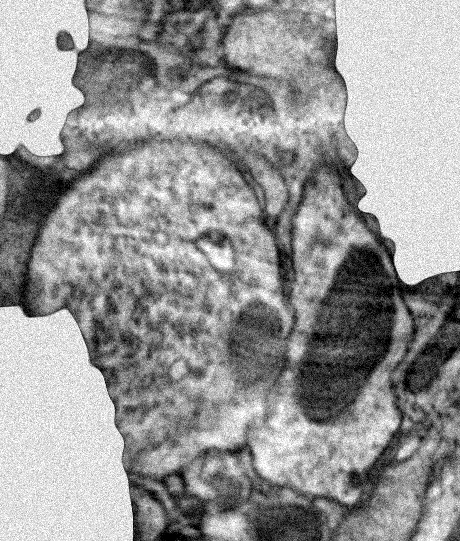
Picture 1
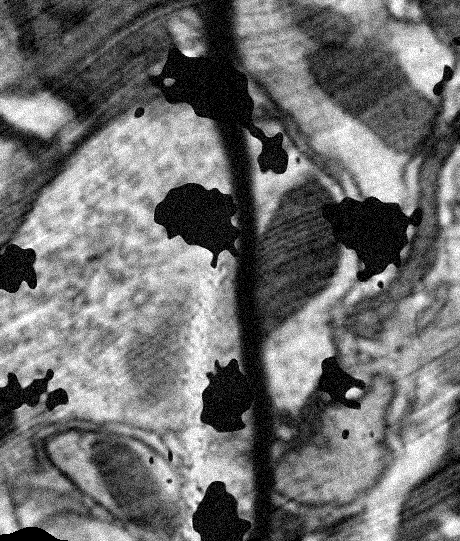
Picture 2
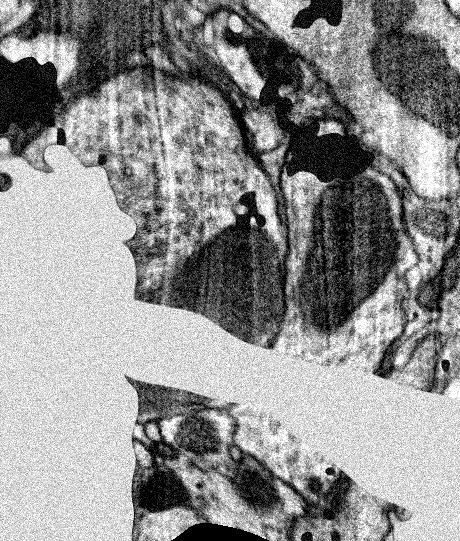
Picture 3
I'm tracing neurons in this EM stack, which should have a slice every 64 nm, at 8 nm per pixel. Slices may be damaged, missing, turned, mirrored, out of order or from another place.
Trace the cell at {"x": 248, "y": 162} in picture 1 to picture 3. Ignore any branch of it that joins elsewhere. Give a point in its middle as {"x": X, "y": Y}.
{"x": 266, "y": 135}

